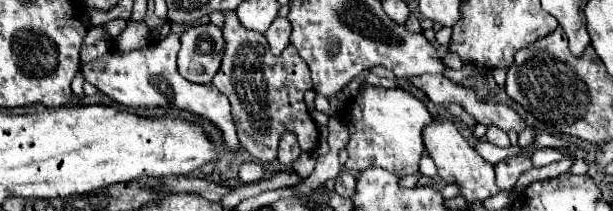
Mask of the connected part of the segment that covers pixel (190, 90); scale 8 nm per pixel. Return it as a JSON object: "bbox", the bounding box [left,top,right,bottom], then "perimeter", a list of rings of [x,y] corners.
{"bbox":[81,33,241,155],"perimeter":[[[169,33],[169,37],[165,37],[161,41],[151,41],[147,47],[135,49],[125,55],[121,55],[117,51],[109,51],[101,59],[83,65],[81,75],[85,81],[95,85],[101,93],[109,95],[113,101],[117,101],[125,107],[133,107],[133,109],[173,107],[173,109],[183,109],[187,113],[193,113],[201,119],[207,119],[221,131],[225,149],[233,155],[239,153],[241,143],[237,141],[237,133],[235,133],[235,125],[233,125],[233,117],[231,117],[231,109],[229,109],[229,99],[213,83],[197,85],[197,83],[183,79],[179,75],[177,63],[175,63],[177,51],[179,51],[179,37],[177,37],[177,33]]]}

